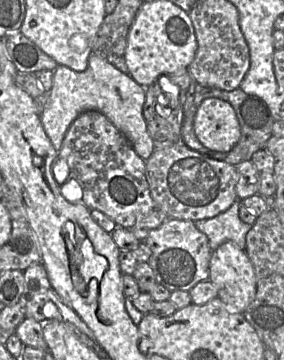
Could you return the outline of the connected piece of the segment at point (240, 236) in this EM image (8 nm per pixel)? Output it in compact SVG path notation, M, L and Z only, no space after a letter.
M241 200L235 201L228 210L213 218L193 221L197 229L208 237L211 251L227 241L234 242L245 251L246 235L252 226L244 223L239 217L240 202Z

